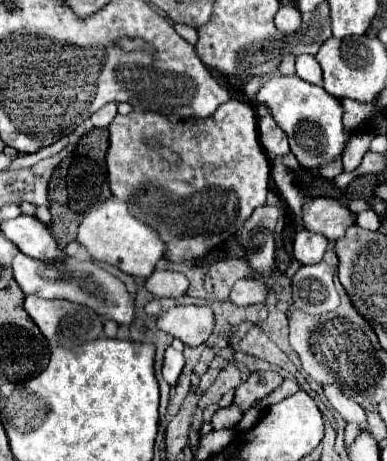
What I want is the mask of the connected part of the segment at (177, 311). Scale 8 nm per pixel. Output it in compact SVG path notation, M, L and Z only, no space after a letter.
M172 306L156 318L156 326L186 346L198 346L212 334L214 314L210 306Z

